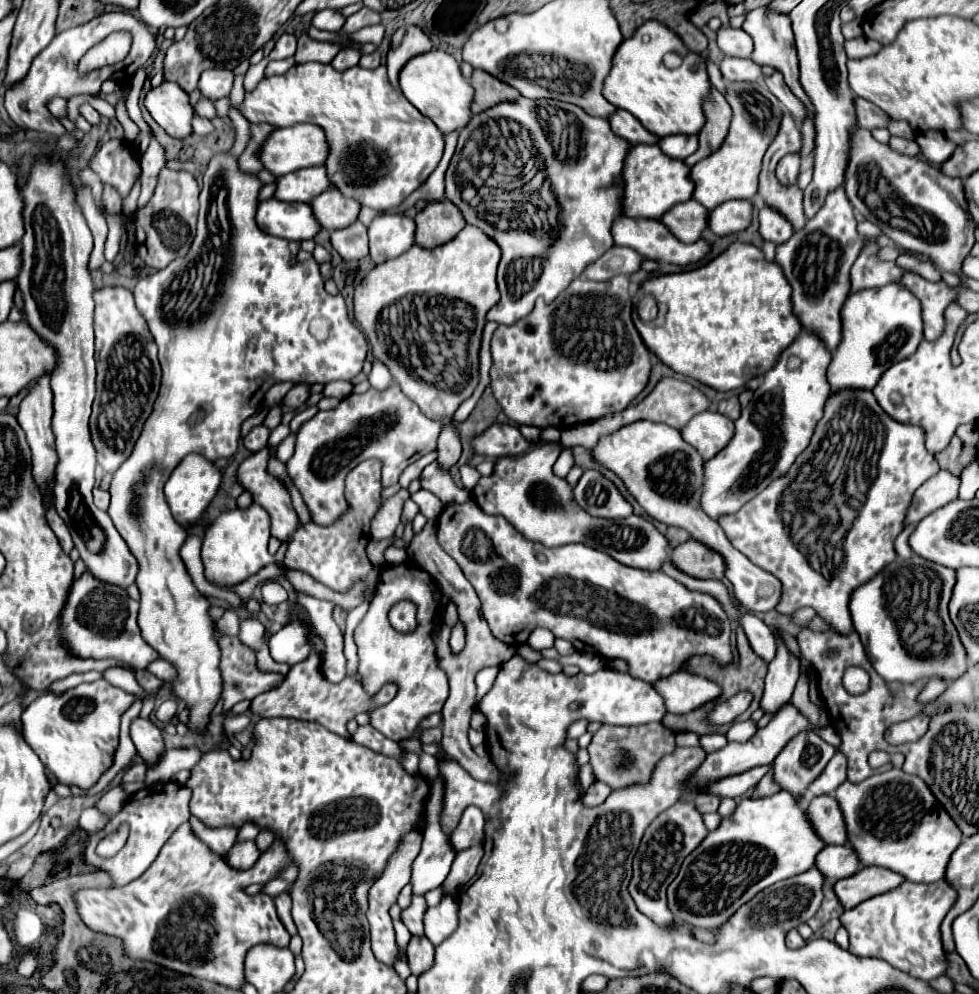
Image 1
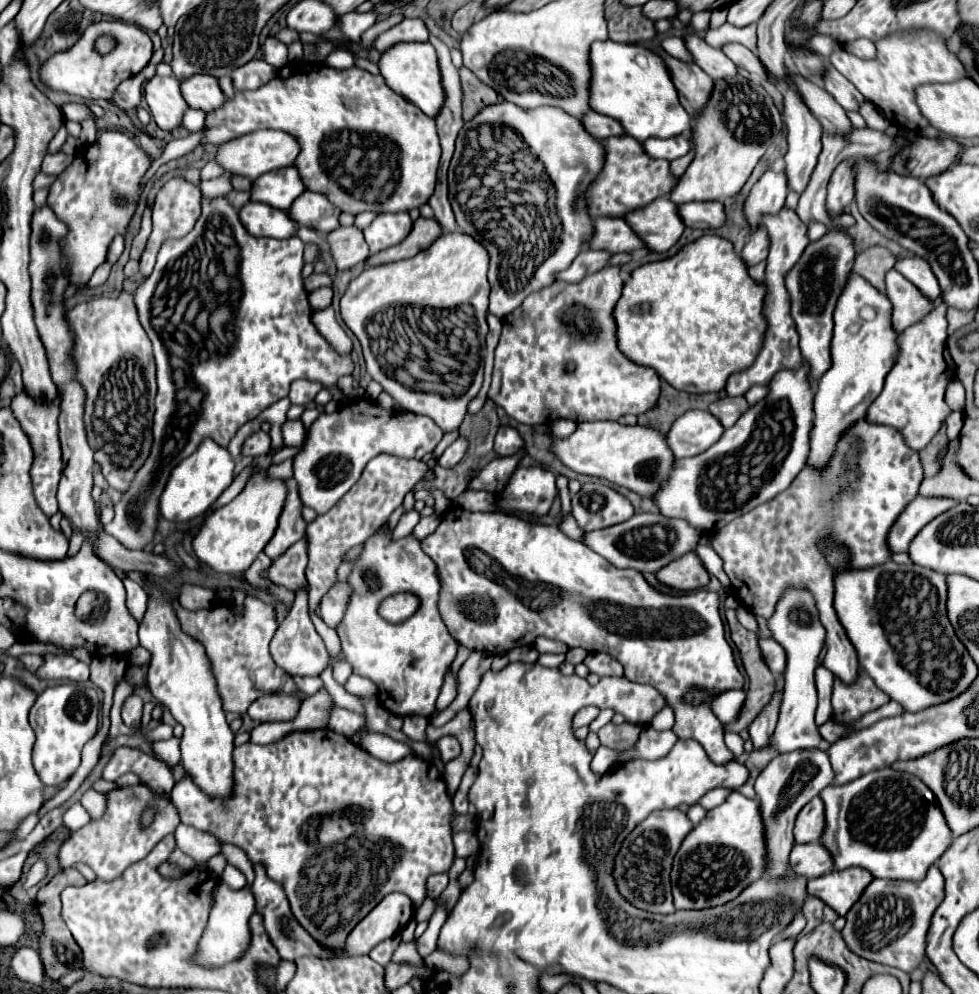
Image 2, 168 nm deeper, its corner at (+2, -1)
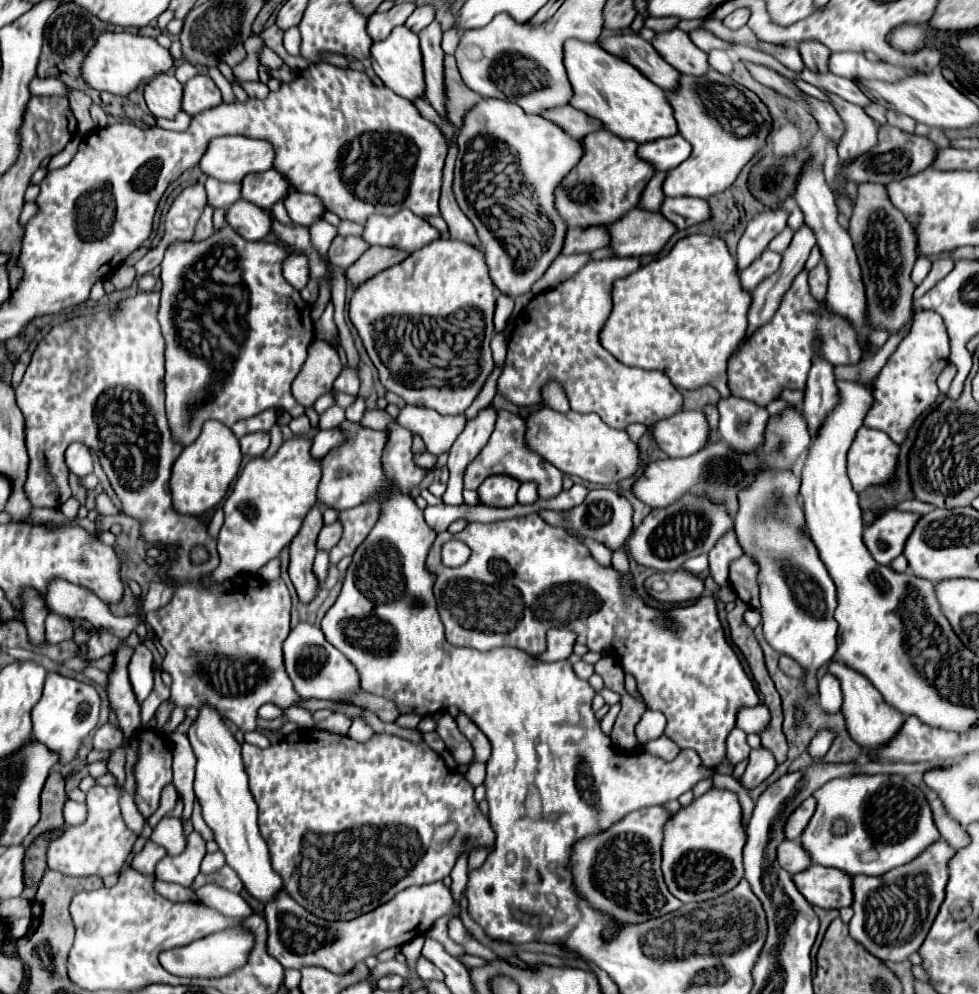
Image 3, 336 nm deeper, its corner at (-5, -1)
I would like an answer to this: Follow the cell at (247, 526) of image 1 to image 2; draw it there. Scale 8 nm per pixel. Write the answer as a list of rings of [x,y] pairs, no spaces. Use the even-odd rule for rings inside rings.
[[[265,469],[257,471],[243,491],[225,507],[211,513],[193,539],[193,551],[199,561],[219,573],[245,573],[255,557],[265,549],[277,529],[279,515],[285,507],[287,485],[283,479],[271,479]]]

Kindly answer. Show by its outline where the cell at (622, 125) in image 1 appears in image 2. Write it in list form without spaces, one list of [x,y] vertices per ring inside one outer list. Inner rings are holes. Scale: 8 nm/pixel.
[[[587,111],[583,117],[581,117],[581,125],[583,129],[595,137],[595,139],[607,139],[607,137],[613,137],[613,135],[623,135],[623,127],[619,127],[619,123],[615,123],[615,119],[607,119],[595,111]]]

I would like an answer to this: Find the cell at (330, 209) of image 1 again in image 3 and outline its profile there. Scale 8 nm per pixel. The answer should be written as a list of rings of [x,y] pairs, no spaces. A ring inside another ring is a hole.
[[[290,191],[288,197],[284,199],[284,205],[290,219],[302,227],[314,225],[326,213],[326,209],[322,207],[322,201],[316,195],[300,193],[300,191]]]

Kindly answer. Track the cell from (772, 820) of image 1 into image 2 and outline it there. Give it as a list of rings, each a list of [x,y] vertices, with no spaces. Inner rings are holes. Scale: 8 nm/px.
[[[731,791],[727,799],[707,811],[705,819],[695,825],[683,839],[679,851],[673,857],[671,867],[671,889],[677,909],[703,909],[723,905],[735,899],[749,883],[757,881],[765,871],[767,861],[763,859],[763,823],[759,823],[759,803],[743,797],[737,791]]]

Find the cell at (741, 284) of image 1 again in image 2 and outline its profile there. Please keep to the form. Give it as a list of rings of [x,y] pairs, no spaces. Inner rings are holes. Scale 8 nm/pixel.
[[[703,235],[683,245],[673,257],[637,267],[625,283],[623,295],[613,309],[617,323],[617,347],[633,363],[651,367],[671,387],[687,393],[713,393],[725,389],[727,377],[753,363],[765,333],[763,319],[765,285],[755,287],[743,267],[743,259],[727,239]]]

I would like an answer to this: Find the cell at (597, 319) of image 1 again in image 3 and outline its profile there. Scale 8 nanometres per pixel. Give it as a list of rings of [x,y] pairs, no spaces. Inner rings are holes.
[[[612,257],[602,261],[588,261],[572,279],[560,283],[554,289],[538,293],[516,317],[514,331],[508,341],[508,357],[498,377],[498,393],[514,403],[516,407],[540,405],[544,401],[542,387],[550,381],[562,385],[572,411],[576,413],[598,413],[602,421],[614,429],[626,429],[630,423],[654,425],[682,409],[682,395],[670,383],[668,375],[662,371],[644,371],[636,367],[622,365],[614,355],[610,355],[600,343],[600,331],[606,323],[606,315],[612,311],[612,287],[614,281],[628,277],[640,267],[638,257]]]

